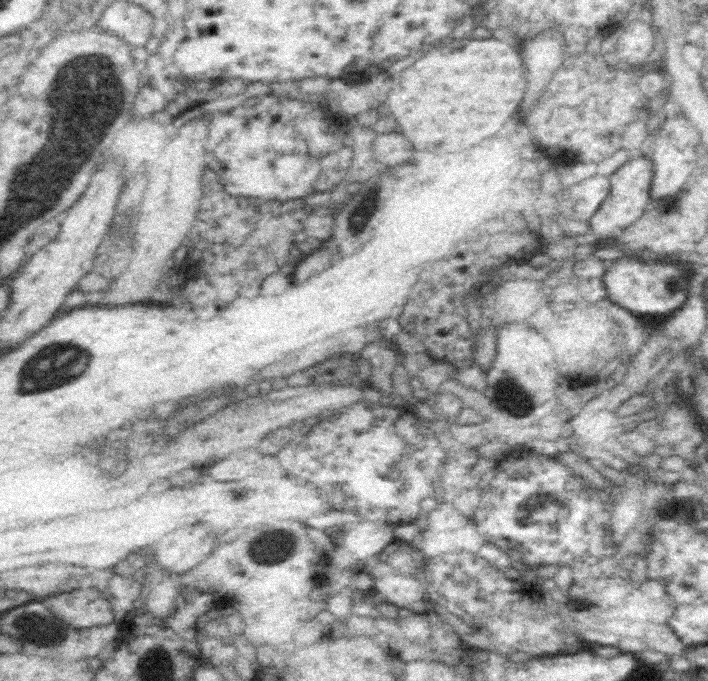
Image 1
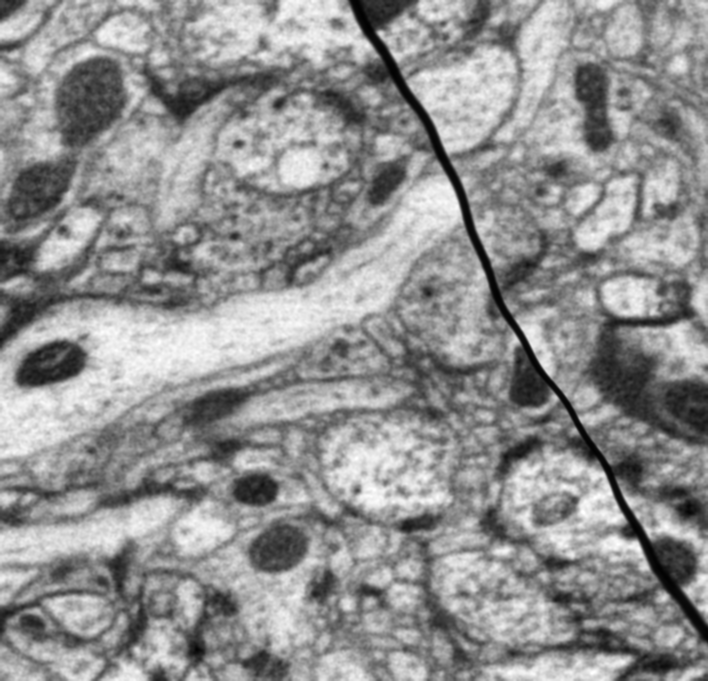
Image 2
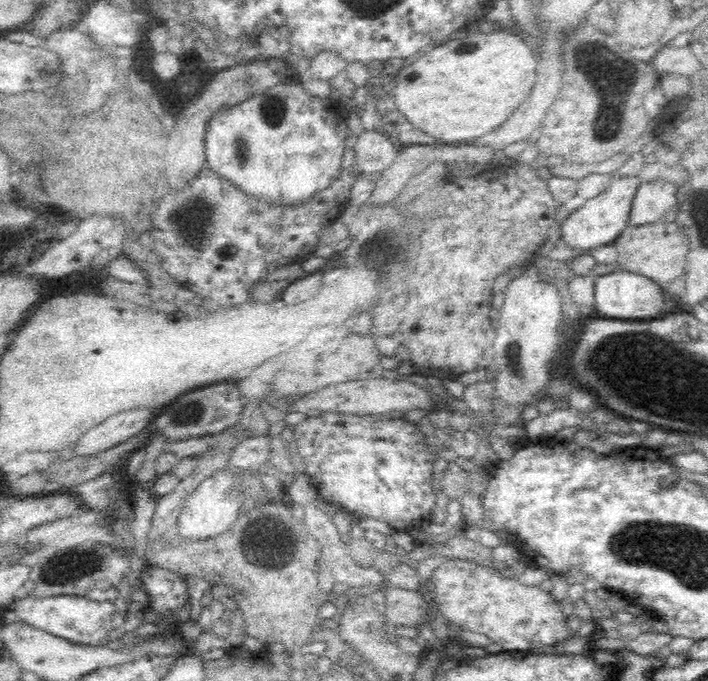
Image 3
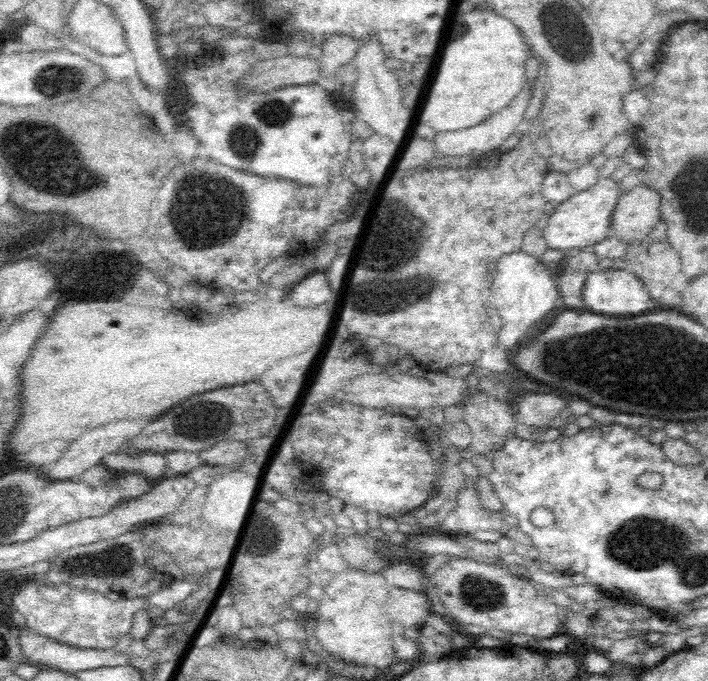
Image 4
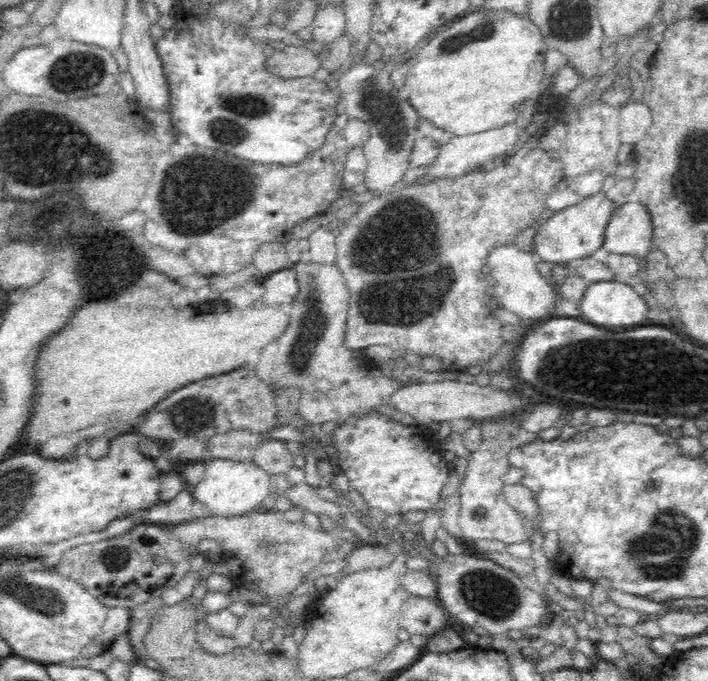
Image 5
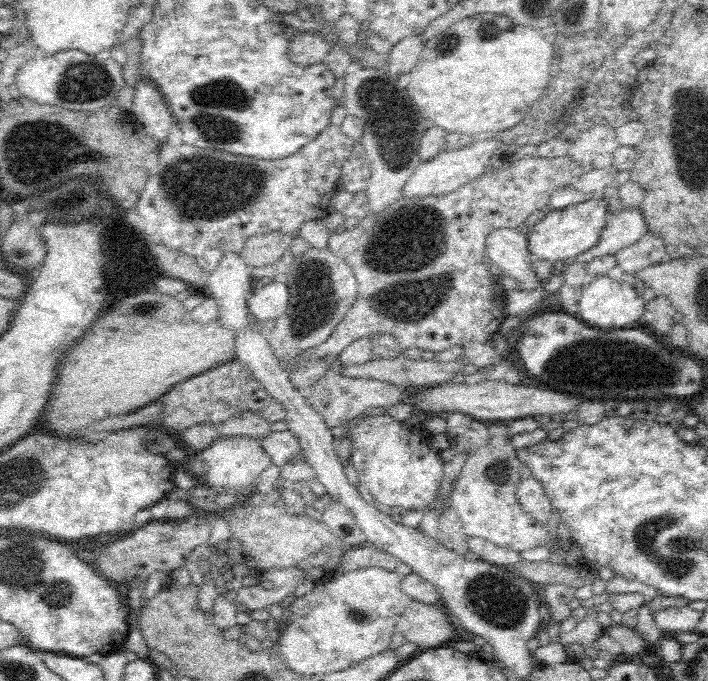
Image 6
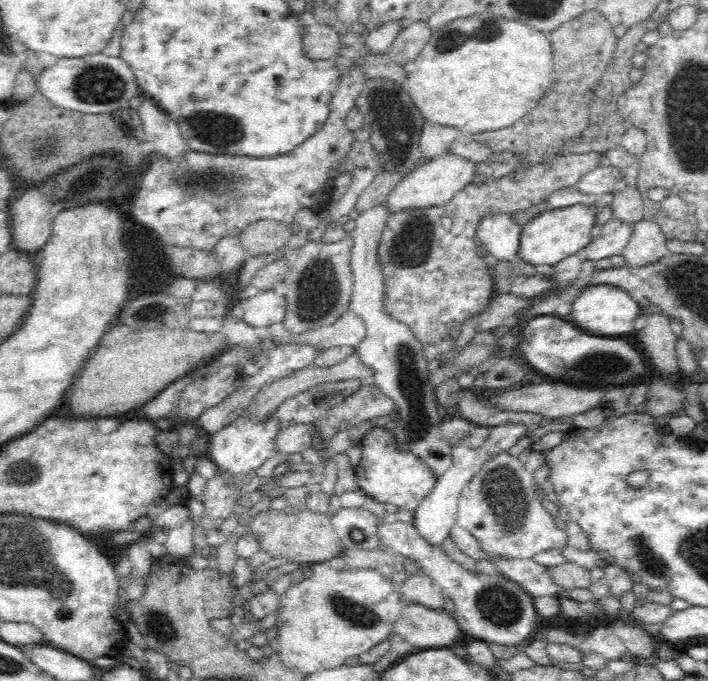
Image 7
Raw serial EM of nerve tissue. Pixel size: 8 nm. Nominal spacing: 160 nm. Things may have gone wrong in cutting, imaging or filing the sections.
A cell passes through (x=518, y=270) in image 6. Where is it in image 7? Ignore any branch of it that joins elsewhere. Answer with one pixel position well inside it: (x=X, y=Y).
(x=500, y=235)

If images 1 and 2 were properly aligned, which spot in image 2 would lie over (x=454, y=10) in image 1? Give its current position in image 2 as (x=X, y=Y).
(x=450, y=24)

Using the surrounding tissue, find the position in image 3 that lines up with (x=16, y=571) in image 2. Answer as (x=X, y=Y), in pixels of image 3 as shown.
(x=12, y=575)

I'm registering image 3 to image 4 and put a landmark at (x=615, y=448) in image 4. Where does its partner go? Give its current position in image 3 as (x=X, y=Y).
(x=620, y=453)

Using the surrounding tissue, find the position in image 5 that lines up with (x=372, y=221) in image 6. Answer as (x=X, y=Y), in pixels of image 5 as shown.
(x=370, y=219)

